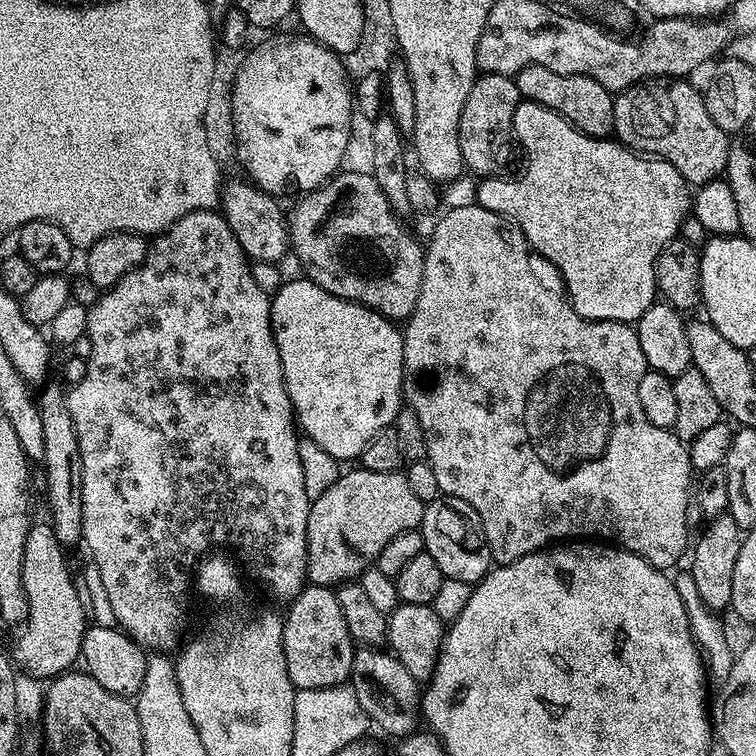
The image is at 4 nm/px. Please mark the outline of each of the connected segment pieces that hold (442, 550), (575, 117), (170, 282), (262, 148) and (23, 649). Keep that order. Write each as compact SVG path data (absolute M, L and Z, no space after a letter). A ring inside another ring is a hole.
M437 498L425 507L418 530L424 539L425 552L430 554L430 558L434 558L434 562L438 562L438 570L442 570L445 580L466 582L475 586L487 572L492 571L494 561L490 546L485 542L477 521L467 511L464 513L459 510L464 511L447 499Z
M535 64L517 72L514 79L523 99L533 100L536 104L559 112L580 132L601 138L613 135L616 101L613 93L608 92L606 86L594 82L594 78L586 78L582 74L554 74L554 70L546 70L546 66Z
M205 210L202 212L191 212L190 214L186 214L182 217L176 224L172 224L168 227L168 231L163 233L163 235L161 235L155 243L156 242L157 244L154 244L154 247L151 251L149 251L148 257L144 259L143 264L139 264L133 272L128 272L124 275L124 277L116 283L115 288L107 289L101 295L103 297L94 306L91 305L88 314L88 331L86 333L86 338L91 342L92 350L91 358L87 361L87 374L84 378L82 378L82 380L75 383L69 389L67 397L68 409L71 412L71 417L74 418L74 426L76 433L78 434L78 446L80 447L80 453L82 454L83 547L88 547L88 552L92 555L92 564L96 567L97 574L100 575L100 584L104 587L105 598L108 599L108 608L112 611L113 618L117 620L113 621L115 621L115 623L119 625L123 631L127 632L128 635L131 636L141 648L151 650L152 652L163 652L168 654L177 647L176 639L182 635L181 628L179 628L176 625L176 622L170 618L170 612L168 612L168 610L162 610L162 606L158 606L158 604L156 604L156 598L152 598L152 604L150 604L150 602L144 602L142 598L138 598L138 596L140 596L140 592L136 592L136 554L138 554L138 550L140 550L140 544L148 546L148 544L150 544L150 540L154 540L154 538L162 536L162 534L166 532L166 524L170 526L170 524L172 524L172 520L178 520L178 512L180 512L180 510L184 512L184 516L182 516L182 518L184 518L184 526L186 526L186 522L188 522L190 526L194 526L194 520L196 520L194 516L200 516L200 520L202 520L202 530L204 530L204 528L206 528L206 520L208 520L208 524L210 524L210 526L214 526L214 534L210 534L210 536L216 536L216 534L218 534L218 530L216 530L216 516L218 516L220 536L222 536L222 532L242 532L242 534L236 534L236 536L230 536L230 538L238 538L238 540L240 540L242 548L238 549L237 552L250 552L250 564L254 566L254 575L252 578L257 583L260 582L261 586L264 587L274 599L284 600L283 602L291 602L295 600L296 595L304 589L306 581L308 580L308 543L306 542L306 530L308 529L308 510L310 507L310 501L306 498L306 486L302 486L302 466L298 463L298 424L294 419L294 409L292 407L292 403L290 402L290 398L288 397L286 386L284 385L282 358L278 358L278 346L276 345L276 339L272 333L272 301L269 293L264 292L262 290L262 286L258 286L258 282L252 273L252 264L250 263L248 257L244 255L244 251L238 242L238 238L234 238L234 230L230 230L228 221L224 219L223 215L221 215L219 211ZM152 470L162 470L162 474L156 474L156 476L176 476L178 480L182 478L184 482L182 482L182 484L174 484L174 486L176 486L174 490L166 490L166 486L164 486L164 488L154 490L154 494L160 494L160 496L162 496L162 498L160 498L160 502L158 502L158 498L152 498Z
M299 35L258 45L241 62L240 69L235 69L232 81L236 160L248 171L246 176L251 183L277 198L283 198L287 192L312 192L328 183L341 171L351 134L354 92L343 59L318 41Z
M33 523L28 530L26 550L20 558L22 562L22 586L28 597L28 629L16 640L10 651L10 659L21 673L33 676L36 680L51 681L64 675L81 659L84 621L84 604L80 592L72 581L68 560L64 557L65 545L58 542L51 523Z

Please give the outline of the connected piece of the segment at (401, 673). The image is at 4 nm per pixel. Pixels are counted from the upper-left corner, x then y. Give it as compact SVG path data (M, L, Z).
M376 646L359 647L352 656L349 676L350 686L355 690L362 710L369 721L386 733L403 738L411 735L420 724L420 701L422 690L419 681L402 666L392 653Z

